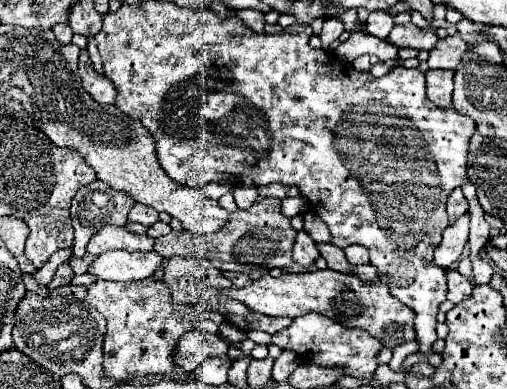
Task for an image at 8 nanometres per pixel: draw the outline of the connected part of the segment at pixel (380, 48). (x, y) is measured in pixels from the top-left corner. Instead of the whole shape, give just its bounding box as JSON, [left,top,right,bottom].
[334,31,400,65]

